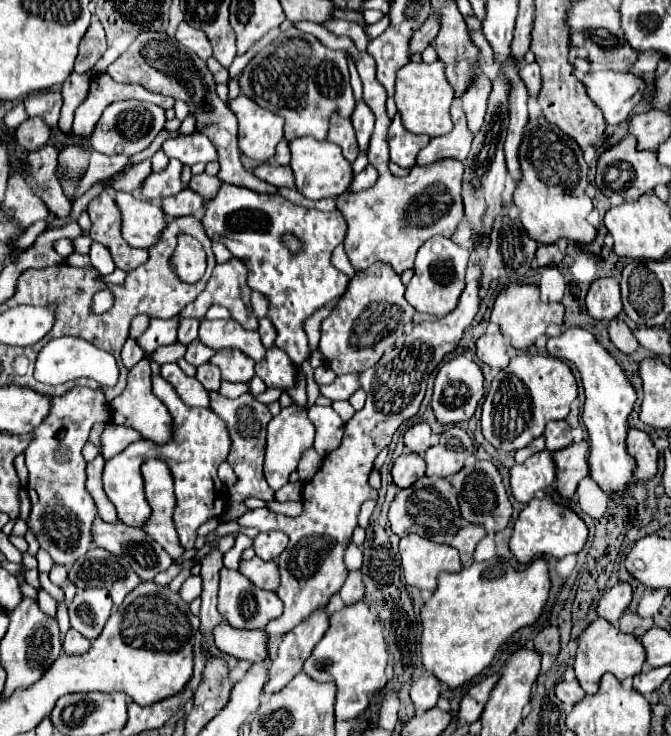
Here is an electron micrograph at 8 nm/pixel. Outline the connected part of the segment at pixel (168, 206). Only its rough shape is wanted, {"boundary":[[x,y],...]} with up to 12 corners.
{"boundary":[[185,188],[161,200],[169,218],[199,214],[199,194]]}

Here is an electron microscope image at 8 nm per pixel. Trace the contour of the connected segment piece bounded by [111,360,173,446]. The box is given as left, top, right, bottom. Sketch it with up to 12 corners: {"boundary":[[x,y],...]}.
{"boundary":[[147,360],[129,370],[111,400],[113,422],[163,446],[173,418],[151,390]]}

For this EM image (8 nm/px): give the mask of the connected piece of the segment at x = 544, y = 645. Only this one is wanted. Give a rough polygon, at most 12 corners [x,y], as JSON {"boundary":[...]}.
{"boundary":[[557,626],[543,628],[535,636],[535,652],[559,654]]}

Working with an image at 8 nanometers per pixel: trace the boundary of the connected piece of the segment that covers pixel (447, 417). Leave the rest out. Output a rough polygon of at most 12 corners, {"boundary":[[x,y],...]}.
{"boundary":[[461,354],[437,372],[431,406],[441,424],[475,414],[481,368]]}

